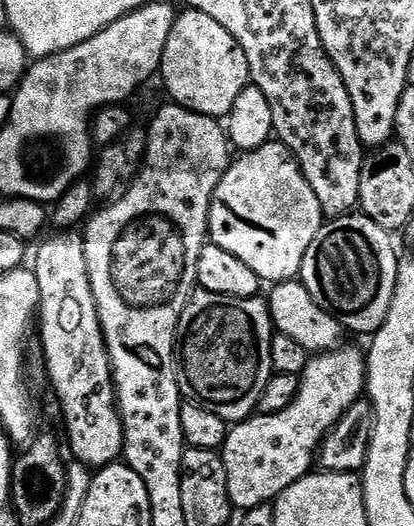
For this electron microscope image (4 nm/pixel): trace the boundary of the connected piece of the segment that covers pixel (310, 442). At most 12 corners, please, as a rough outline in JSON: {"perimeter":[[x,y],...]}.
{"perimeter":[[363,350],[307,360],[282,411],[227,432],[235,510],[270,505],[366,387]]}

